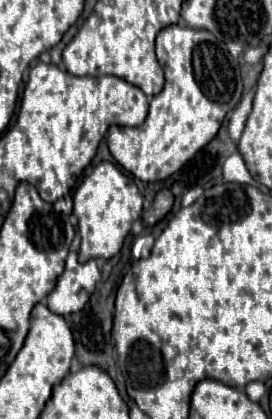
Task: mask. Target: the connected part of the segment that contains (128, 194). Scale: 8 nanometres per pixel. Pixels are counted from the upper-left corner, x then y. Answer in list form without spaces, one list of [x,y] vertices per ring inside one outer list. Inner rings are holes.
[[[101,161],[75,189],[73,213],[79,219],[77,227],[81,235],[81,249],[79,249],[81,263],[95,257],[109,259],[121,251],[121,245],[127,233],[131,231],[133,221],[139,219],[143,211],[143,195],[139,193],[135,181],[133,181],[133,187],[129,185],[131,185],[131,177],[127,173],[123,173],[117,165],[109,161]]]

